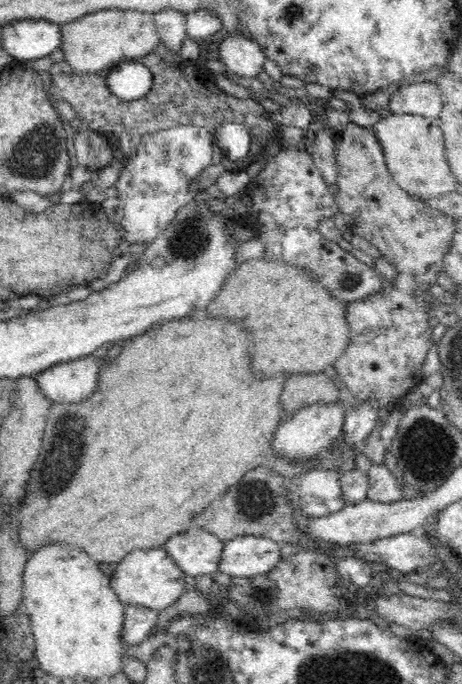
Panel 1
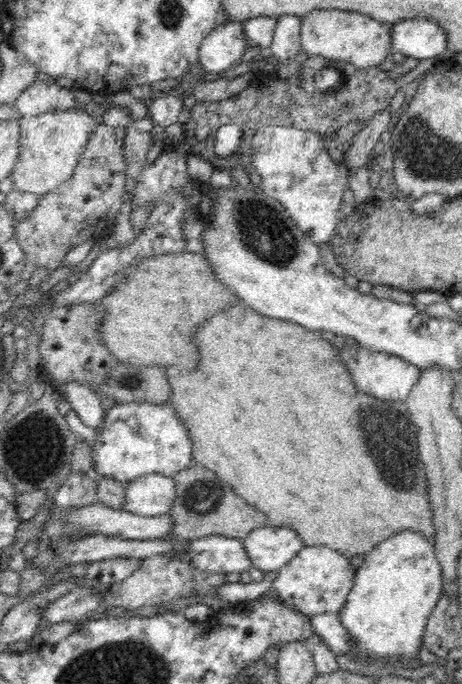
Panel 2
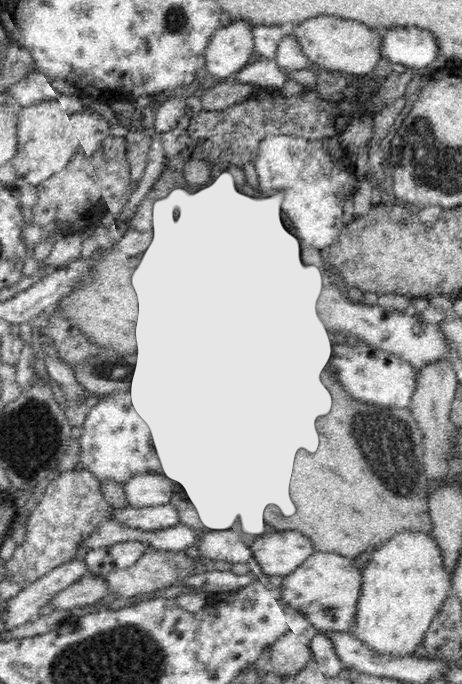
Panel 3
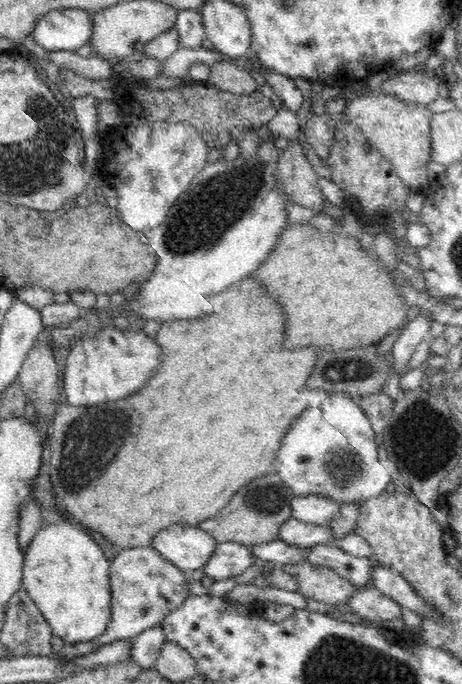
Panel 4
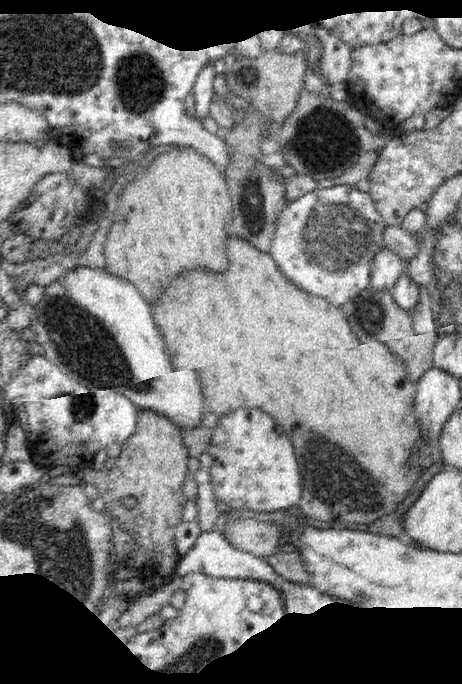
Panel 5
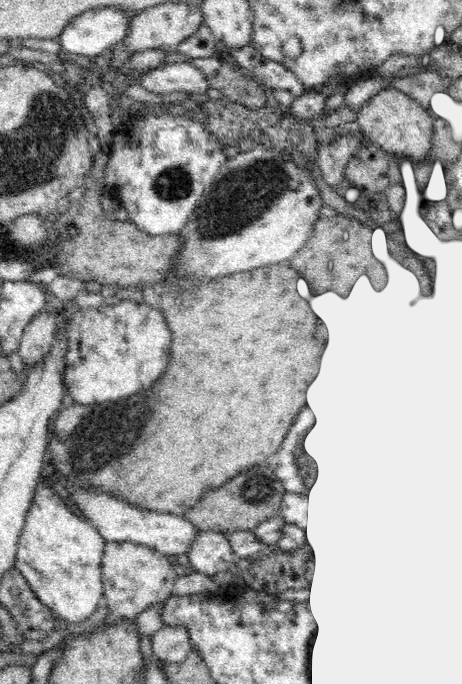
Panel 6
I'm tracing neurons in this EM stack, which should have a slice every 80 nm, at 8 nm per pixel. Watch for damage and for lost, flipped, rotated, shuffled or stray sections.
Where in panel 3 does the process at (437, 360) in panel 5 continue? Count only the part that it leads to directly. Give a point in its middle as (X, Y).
(227, 544)

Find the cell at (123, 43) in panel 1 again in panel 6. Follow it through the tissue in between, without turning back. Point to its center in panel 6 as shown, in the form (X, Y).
(169, 25)

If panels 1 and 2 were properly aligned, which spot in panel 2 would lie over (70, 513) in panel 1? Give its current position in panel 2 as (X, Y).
(391, 513)

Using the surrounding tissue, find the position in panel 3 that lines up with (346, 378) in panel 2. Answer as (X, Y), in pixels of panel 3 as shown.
(350, 386)

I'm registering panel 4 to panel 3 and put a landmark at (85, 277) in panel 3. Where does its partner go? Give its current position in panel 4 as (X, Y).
(365, 278)

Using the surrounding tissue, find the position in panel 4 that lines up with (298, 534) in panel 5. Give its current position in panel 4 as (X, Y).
(44, 404)

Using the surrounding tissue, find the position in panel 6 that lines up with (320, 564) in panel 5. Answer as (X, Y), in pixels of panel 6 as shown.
(7, 419)

